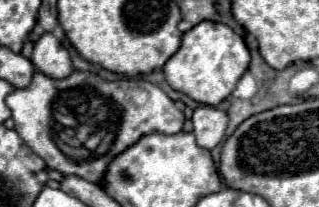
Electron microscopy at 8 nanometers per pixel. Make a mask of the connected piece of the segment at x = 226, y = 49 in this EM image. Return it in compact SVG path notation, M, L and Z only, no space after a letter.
M202 21L182 35L180 49L166 61L164 77L168 85L202 105L222 103L236 87L238 79L244 75L250 63L250 53L240 35L236 35L228 25Z

